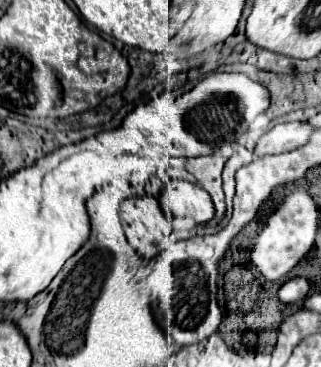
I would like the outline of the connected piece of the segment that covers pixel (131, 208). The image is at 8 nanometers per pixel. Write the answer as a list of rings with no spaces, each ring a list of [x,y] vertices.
[[[152,196],[124,200],[120,206],[120,220],[128,244],[146,260],[162,252],[160,242],[172,232],[172,224],[162,214],[158,200]]]

